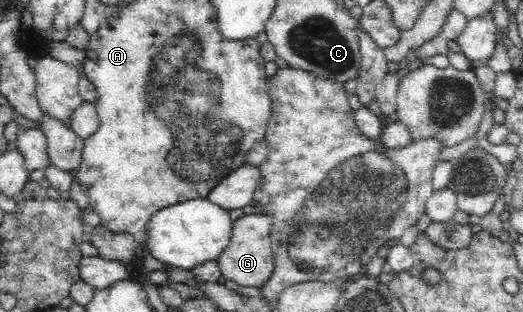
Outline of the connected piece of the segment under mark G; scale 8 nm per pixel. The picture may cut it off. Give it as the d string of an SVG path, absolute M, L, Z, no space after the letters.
M254 213L244 214L234 220L228 246L216 260L221 270L221 276L234 280L240 286L254 287L260 287L270 278L274 268L271 223L271 216Z

